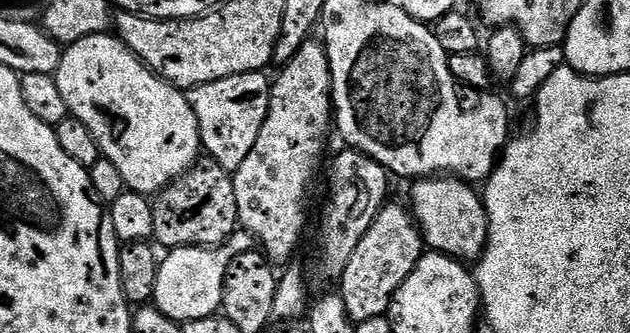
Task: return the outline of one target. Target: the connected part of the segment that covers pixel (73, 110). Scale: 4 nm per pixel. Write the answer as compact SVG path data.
M104 34L102 36L90 36L89 38L81 38L81 42L73 42L63 48L63 57L59 63L58 70L54 74L57 86L61 90L61 94L65 97L67 103L67 111L74 119L85 122L85 126L89 126L89 134L93 134L93 138L97 138L99 143L99 151L109 162L113 162L113 166L117 166L124 185L130 191L139 192L143 196L151 198L163 191L164 188L179 177L186 174L188 170L197 163L201 156L201 145L199 142L199 127L197 126L197 114L193 114L191 109L191 101L180 89L174 88L172 84L168 84L166 80L155 75L151 69L147 68L133 55L122 40L115 34Z

